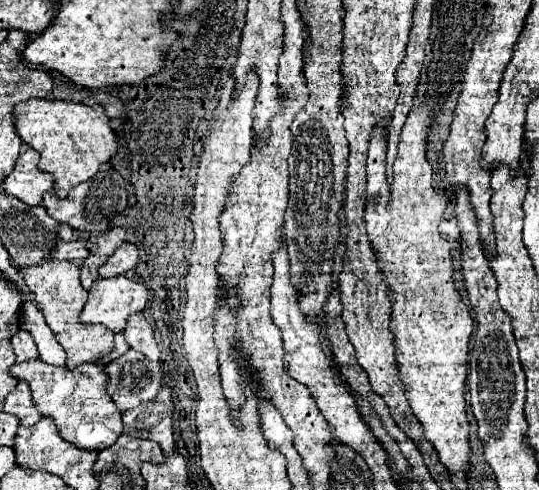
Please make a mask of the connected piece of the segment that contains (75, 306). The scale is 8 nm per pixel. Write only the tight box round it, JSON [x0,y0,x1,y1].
[20,261,114,369]

